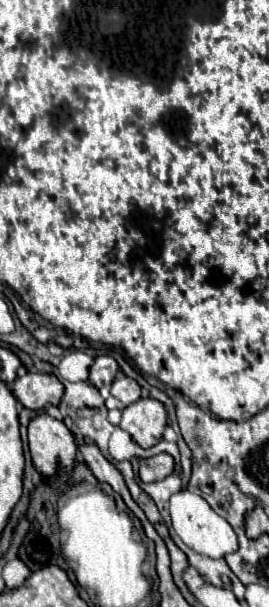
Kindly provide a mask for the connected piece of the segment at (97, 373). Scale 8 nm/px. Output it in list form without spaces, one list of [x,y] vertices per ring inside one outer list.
[[[100,355],[94,359],[94,365],[90,367],[90,377],[88,381],[94,385],[94,387],[104,387],[104,385],[110,385],[112,379],[116,377],[118,373],[118,363],[108,357],[108,355]]]

